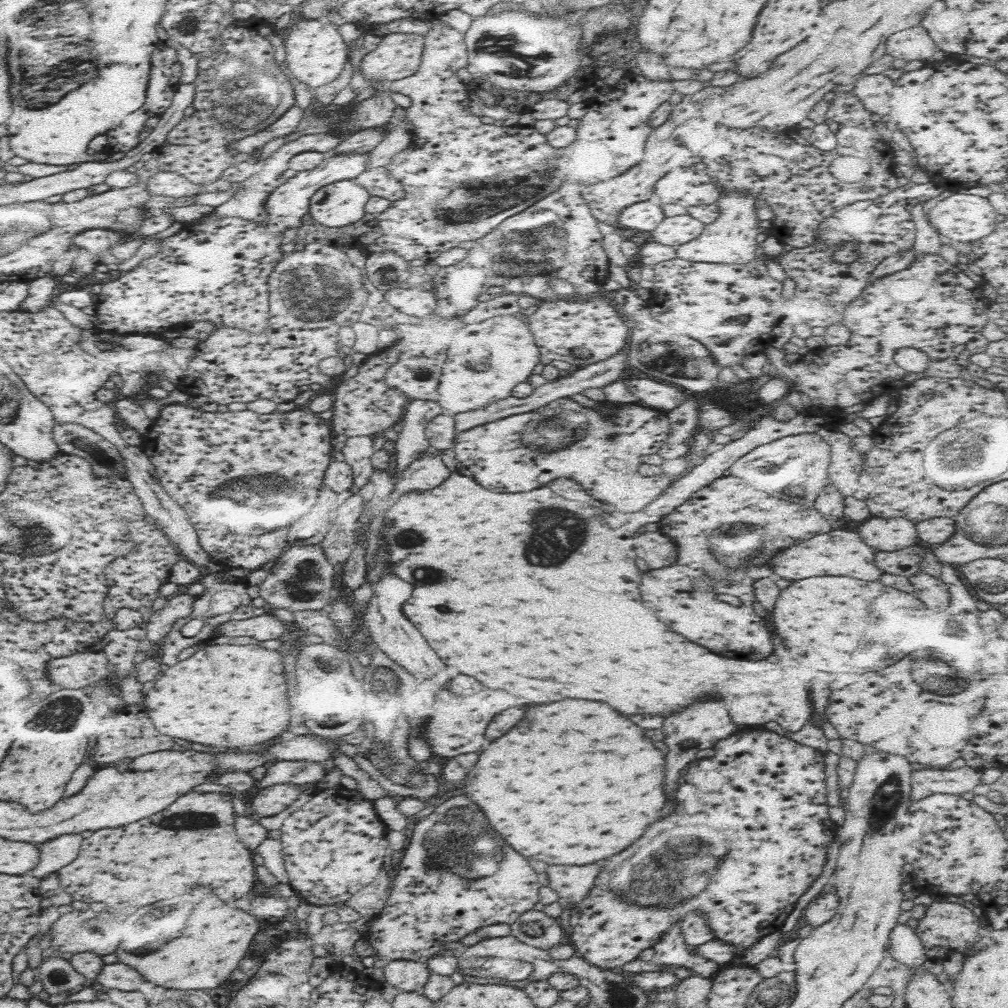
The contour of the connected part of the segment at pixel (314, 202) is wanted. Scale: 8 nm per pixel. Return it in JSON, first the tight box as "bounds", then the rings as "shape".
{"bounds":[306,180,370,228],"shape":[[[340,180],[320,188],[310,198],[306,214],[328,228],[342,228],[365,216],[365,204],[370,198],[355,180]]]}

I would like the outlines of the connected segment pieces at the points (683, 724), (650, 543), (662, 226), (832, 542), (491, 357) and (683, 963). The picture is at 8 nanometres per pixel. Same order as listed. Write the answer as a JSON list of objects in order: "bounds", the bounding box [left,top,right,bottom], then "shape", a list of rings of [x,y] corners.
[{"bounds":[664,696,738,792],"shape":[[[714,696],[712,698],[702,698],[702,700],[698,700],[698,702],[694,702],[696,706],[690,706],[690,708],[686,708],[686,710],[680,710],[680,712],[676,712],[676,714],[670,714],[666,720],[664,720],[664,732],[666,732],[666,744],[668,744],[668,748],[670,748],[670,752],[668,752],[668,762],[672,764],[670,768],[668,768],[668,778],[666,778],[666,792],[672,792],[672,788],[678,784],[676,780],[678,780],[678,772],[686,766],[686,762],[682,762],[682,758],[674,758],[674,754],[678,752],[678,750],[684,750],[686,746],[688,748],[711,748],[718,742],[718,740],[722,738],[726,738],[728,734],[732,734],[732,732],[736,732],[736,728],[738,726],[734,726],[734,722],[730,722],[730,714],[728,714],[728,704],[724,704],[722,700],[714,700]]]},{"bounds":[634,532,676,572],"shape":[[[646,532],[636,536],[634,548],[638,550],[638,558],[642,560],[638,564],[642,572],[656,570],[676,562],[676,544],[672,544],[670,538],[656,532]]]},{"bounds":[647,210,705,247],"shape":[[[672,210],[671,215],[662,220],[658,227],[647,237],[660,244],[678,247],[700,236],[705,225],[702,221],[693,218],[685,210]]]},{"bounds":[766,534,878,580],"shape":[[[820,534],[806,542],[794,544],[786,550],[772,553],[770,558],[767,558],[766,568],[778,574],[780,578],[788,578],[788,580],[802,580],[812,576],[852,576],[852,578],[870,580],[872,570],[874,576],[878,572],[872,566],[872,558],[874,558],[872,548],[866,546],[862,540],[844,540],[832,534]]]},{"bounds":[437,316,539,416],"shape":[[[524,316],[494,317],[472,324],[464,322],[455,336],[454,344],[438,353],[448,354],[448,358],[441,358],[438,367],[441,393],[437,403],[443,412],[452,416],[508,398],[514,386],[526,382],[528,374],[539,369],[539,350]]]},{"bounds":[651,926,704,972],"shape":[[[674,926],[653,946],[655,963],[651,966],[656,971],[666,971],[669,967],[678,968],[681,972],[696,971],[704,968],[700,957],[684,942],[684,937]]]}]

